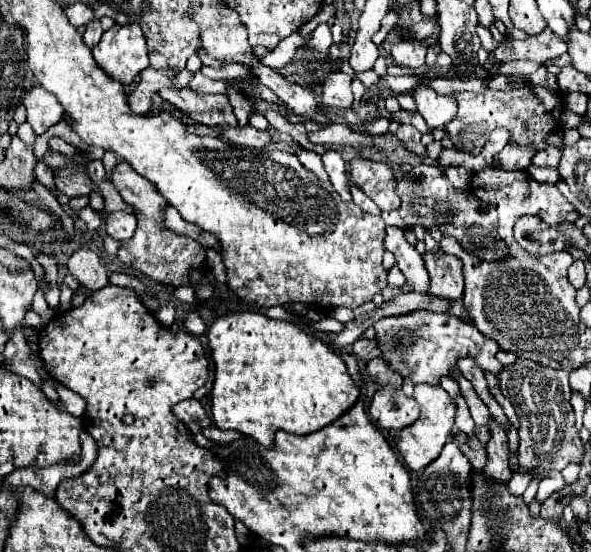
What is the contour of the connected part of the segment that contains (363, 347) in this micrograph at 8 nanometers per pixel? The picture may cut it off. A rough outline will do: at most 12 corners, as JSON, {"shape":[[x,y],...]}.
{"shape":[[356,339],[352,355],[370,361],[378,355],[376,341]]}

